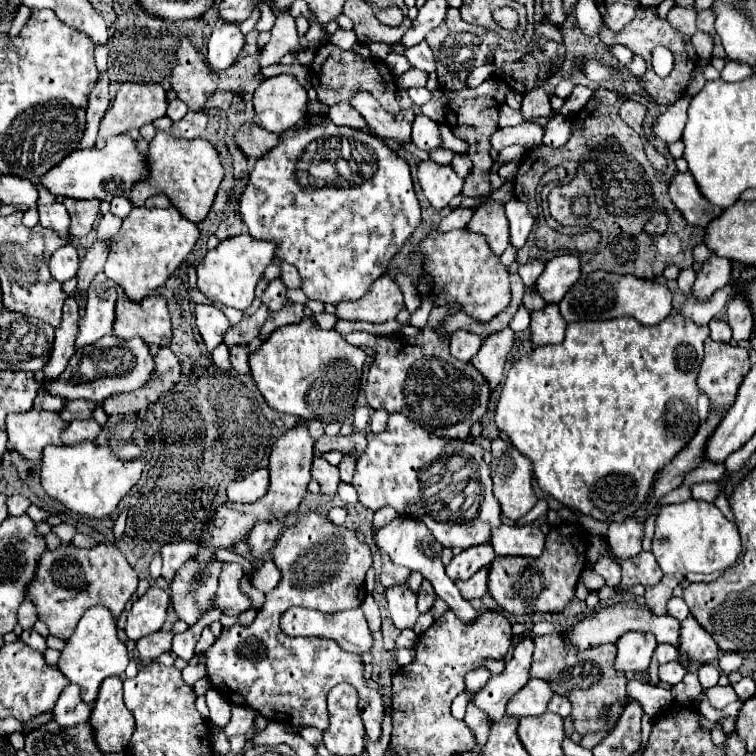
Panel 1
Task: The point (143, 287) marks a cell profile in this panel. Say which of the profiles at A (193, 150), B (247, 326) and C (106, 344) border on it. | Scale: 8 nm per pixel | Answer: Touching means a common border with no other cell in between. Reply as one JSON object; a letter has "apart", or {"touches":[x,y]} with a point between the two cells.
{"A":{"touches":[170,203]},"B":"apart","C":"apart"}

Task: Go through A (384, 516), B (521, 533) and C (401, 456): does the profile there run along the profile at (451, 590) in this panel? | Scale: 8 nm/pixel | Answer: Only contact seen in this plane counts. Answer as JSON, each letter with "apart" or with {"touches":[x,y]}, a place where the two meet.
{"A":{"touches":[386,524]},"B":"apart","C":{"touches":[424,525]}}

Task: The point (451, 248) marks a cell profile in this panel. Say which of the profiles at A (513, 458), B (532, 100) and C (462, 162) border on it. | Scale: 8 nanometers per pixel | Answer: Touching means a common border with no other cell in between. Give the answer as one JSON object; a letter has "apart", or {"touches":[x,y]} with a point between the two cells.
{"A":"apart","B":"apart","C":"apart"}

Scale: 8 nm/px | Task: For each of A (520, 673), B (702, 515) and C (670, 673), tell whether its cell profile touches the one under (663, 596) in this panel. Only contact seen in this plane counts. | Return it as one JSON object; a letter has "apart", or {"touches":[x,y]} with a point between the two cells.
{"A":"apart","B":{"touches":[674,574]},"C":"apart"}

